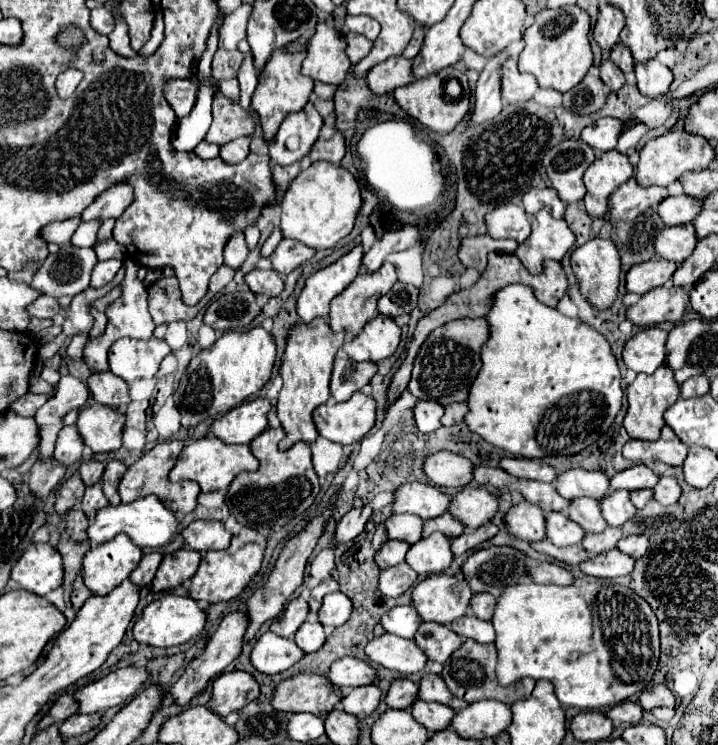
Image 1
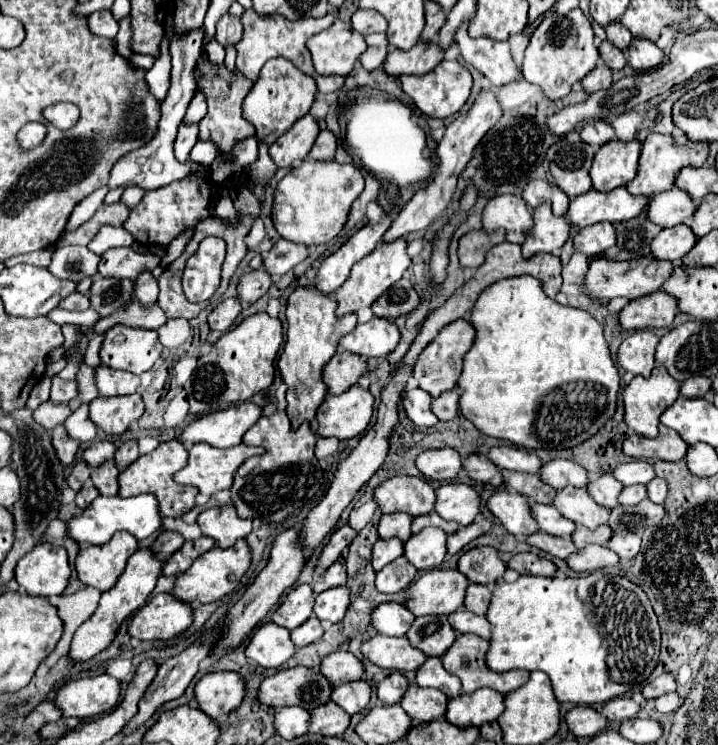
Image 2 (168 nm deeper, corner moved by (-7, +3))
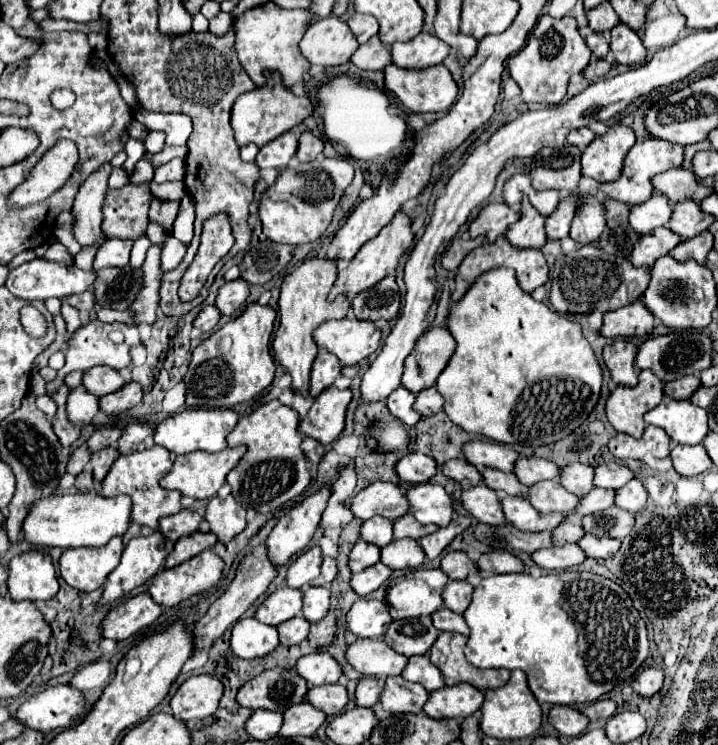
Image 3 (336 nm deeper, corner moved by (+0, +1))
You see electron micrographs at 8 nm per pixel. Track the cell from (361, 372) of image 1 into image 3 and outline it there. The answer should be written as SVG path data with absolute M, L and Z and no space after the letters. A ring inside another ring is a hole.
M320 349L314 363L312 363L312 373L310 373L310 395L318 397L328 385L334 383L334 379L340 375L342 365L336 359L336 355Z

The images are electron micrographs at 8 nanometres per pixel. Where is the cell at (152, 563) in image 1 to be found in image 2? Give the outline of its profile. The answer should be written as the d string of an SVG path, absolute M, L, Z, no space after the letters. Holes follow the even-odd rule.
M163 531L149 549L151 549L151 553L153 553L155 557L159 557L159 561L165 563L165 559L167 559L169 555L173 555L173 553L183 545L183 541L185 541L185 539L183 539L181 535L173 533L173 531Z

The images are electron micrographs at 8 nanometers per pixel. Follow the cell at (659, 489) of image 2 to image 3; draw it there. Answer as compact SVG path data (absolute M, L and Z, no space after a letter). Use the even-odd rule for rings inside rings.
M630 479L624 487L620 487L616 491L616 497L614 497L614 505L624 509L624 511L630 511L630 513L638 513L644 503L646 503L646 489L644 485L638 481L638 479Z

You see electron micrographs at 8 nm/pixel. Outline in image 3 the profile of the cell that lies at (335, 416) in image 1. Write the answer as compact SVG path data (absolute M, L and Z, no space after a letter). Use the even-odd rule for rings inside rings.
M334 385L326 387L312 403L306 417L300 421L300 431L306 437L320 441L322 445L332 443L344 429L346 407L352 399L352 391L340 391Z

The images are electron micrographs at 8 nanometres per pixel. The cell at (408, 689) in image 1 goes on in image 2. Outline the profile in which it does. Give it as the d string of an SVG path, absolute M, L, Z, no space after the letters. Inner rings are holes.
M393 671L385 681L381 681L377 685L377 697L385 703L385 705L395 705L403 699L405 691L409 687L409 681L403 673Z

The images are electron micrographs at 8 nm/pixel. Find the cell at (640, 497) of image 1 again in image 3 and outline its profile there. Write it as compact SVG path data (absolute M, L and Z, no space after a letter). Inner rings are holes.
M592 489L588 495L580 497L580 503L576 505L576 509L572 511L572 515L588 515L588 513L596 513L596 511L604 511L608 507L612 507L612 497L616 491L608 491L608 489Z

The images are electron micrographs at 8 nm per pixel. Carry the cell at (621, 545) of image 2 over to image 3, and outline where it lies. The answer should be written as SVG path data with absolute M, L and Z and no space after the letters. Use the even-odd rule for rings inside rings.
M588 533L578 541L578 545L588 557L596 557L596 559L608 559L620 549L620 541L618 539L594 537L594 535L588 535Z

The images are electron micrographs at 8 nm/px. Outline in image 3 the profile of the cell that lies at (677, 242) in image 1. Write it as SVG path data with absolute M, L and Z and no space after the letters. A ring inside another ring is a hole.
M668 227L654 229L636 241L630 261L636 267L652 267L652 263L660 255L668 255L678 243L680 243L680 237L672 231L668 231Z

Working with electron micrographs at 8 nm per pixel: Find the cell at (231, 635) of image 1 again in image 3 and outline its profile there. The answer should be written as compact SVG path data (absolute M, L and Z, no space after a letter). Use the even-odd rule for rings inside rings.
M324 485L278 519L276 527L266 539L268 555L272 555L276 567L284 565L294 553L306 549L316 527L320 525L320 517L326 509L330 495L332 489Z

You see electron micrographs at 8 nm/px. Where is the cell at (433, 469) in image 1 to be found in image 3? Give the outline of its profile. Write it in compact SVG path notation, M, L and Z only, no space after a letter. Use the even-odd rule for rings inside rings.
M408 453L400 457L394 465L400 481L406 483L426 483L438 469L436 461L424 453Z

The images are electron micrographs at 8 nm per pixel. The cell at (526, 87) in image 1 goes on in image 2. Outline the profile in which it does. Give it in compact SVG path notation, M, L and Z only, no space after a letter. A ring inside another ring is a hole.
M461 25L455 35L455 43L465 61L481 71L495 87L503 87L521 79L521 69L517 67L507 41L473 39L467 33L467 25Z

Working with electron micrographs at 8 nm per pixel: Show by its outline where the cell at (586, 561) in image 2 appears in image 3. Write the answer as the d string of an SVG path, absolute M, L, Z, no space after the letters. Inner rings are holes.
M566 543L562 547L550 547L550 549L538 549L532 553L532 559L548 571L566 571L570 567L580 565L586 555L584 551L580 551L578 545Z

